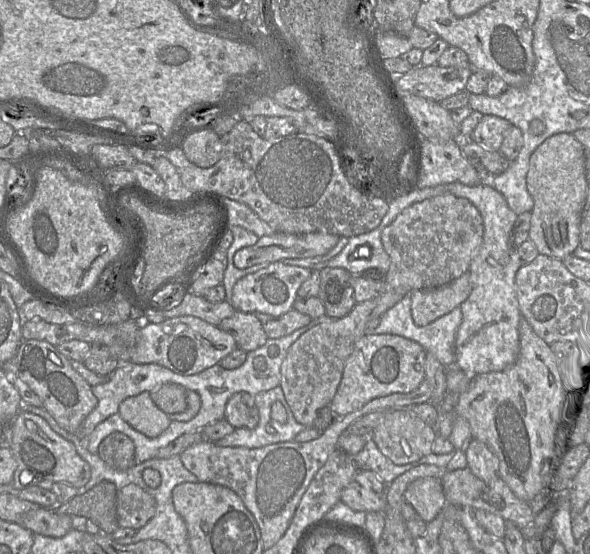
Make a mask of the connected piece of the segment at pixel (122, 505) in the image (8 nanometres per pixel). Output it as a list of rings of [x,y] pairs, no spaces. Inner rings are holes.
[[[130,483],[118,490],[116,510],[119,527],[139,530],[155,515],[156,501],[141,487]]]

